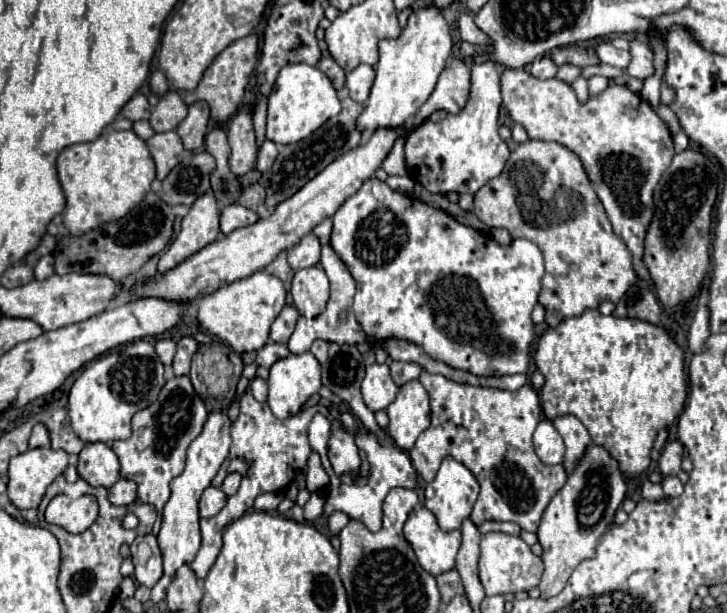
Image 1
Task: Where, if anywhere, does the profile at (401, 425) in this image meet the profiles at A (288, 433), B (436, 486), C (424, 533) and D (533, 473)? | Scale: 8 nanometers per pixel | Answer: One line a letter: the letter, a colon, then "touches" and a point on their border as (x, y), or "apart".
A: apart
B: apart
C: apart
D: touches (429, 410)

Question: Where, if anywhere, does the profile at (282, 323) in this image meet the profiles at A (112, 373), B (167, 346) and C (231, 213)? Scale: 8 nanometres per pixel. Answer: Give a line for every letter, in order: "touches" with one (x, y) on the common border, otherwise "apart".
A: apart
B: apart
C: apart

